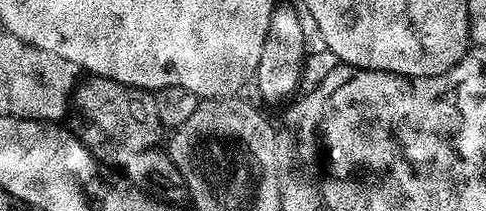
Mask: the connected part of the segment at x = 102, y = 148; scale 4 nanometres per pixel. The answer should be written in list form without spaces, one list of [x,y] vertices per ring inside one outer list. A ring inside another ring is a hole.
[[[90,76],[75,89],[72,99],[72,129],[78,139],[92,152],[92,156],[110,168],[125,168],[130,160],[135,159],[140,152],[155,149],[159,145],[158,137],[164,133],[164,127],[157,118],[153,93],[138,90],[135,86],[125,86],[116,80],[108,80]]]

